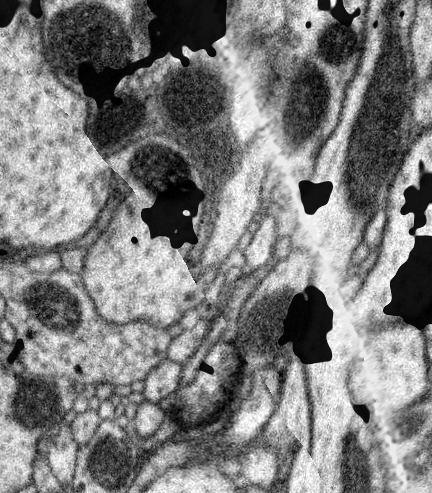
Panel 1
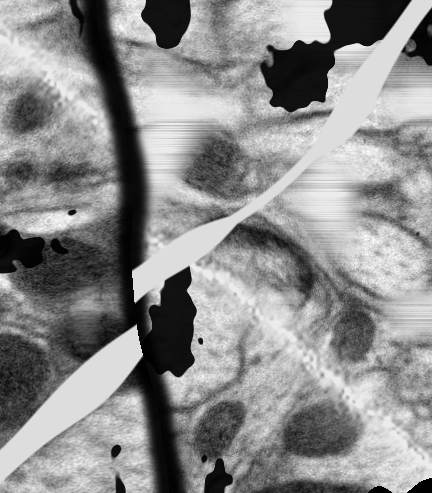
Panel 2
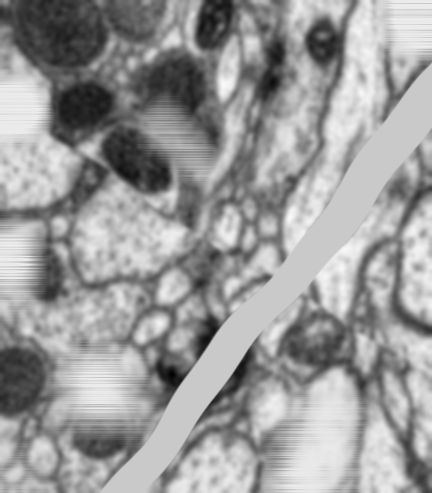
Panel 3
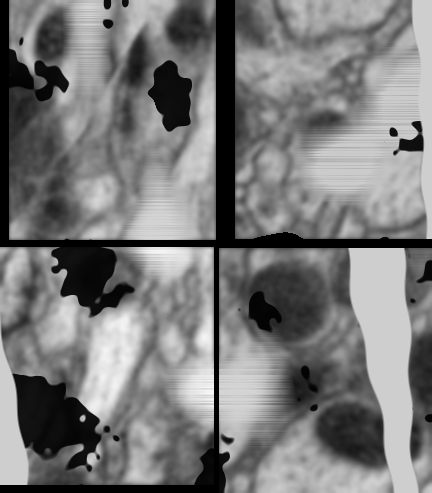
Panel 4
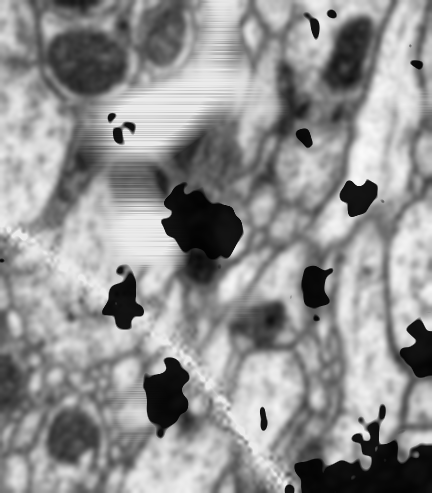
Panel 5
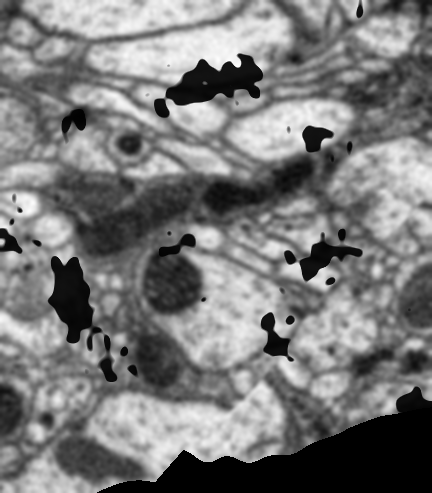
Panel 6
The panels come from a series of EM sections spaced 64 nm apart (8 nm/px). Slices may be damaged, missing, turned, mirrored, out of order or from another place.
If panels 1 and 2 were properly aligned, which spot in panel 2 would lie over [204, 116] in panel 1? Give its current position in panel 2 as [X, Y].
[81, 253]

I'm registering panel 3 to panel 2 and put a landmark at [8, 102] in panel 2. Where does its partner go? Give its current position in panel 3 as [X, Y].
[334, 32]

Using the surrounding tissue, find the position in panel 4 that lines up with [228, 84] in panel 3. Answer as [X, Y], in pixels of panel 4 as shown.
[66, 100]

